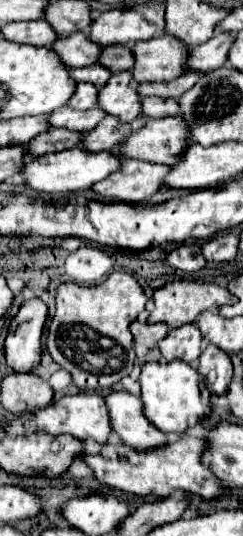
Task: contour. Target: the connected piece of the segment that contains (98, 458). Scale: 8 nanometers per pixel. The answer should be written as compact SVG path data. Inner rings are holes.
M187 433L181 435L181 439L139 451L133 447L127 447L123 443L103 443L101 451L91 455L83 453L79 459L83 459L95 473L95 477L109 487L121 489L125 493L135 493L135 495L157 495L157 497L167 497L175 489L181 489L189 495L201 495L205 499L213 499L223 493L217 477L201 465L201 453L205 449L203 439L195 439Z

